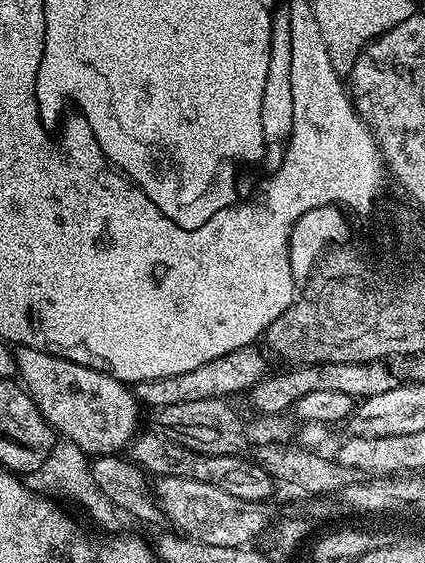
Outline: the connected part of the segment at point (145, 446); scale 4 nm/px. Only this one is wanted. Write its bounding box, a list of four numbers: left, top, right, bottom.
[129,432,275,502]

